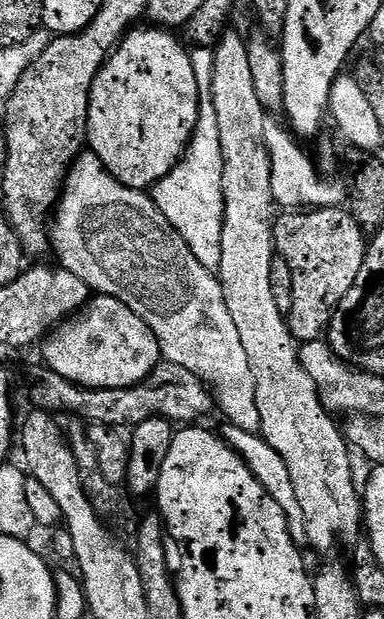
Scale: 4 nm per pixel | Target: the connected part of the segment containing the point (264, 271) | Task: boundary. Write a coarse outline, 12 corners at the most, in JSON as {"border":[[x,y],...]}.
{"border":[[222,35],[218,276],[308,545],[361,536],[350,446],[270,287],[269,114]]}

